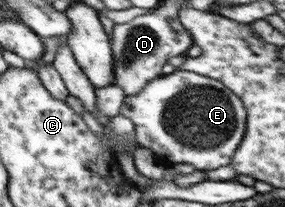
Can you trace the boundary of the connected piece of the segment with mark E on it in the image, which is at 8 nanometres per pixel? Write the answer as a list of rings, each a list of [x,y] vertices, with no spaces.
[[[181,69],[148,81],[137,95],[127,96],[120,114],[133,122],[136,143],[153,151],[157,160],[167,167],[187,163],[204,172],[223,167],[231,163],[246,132],[246,109],[238,95],[219,80]]]

